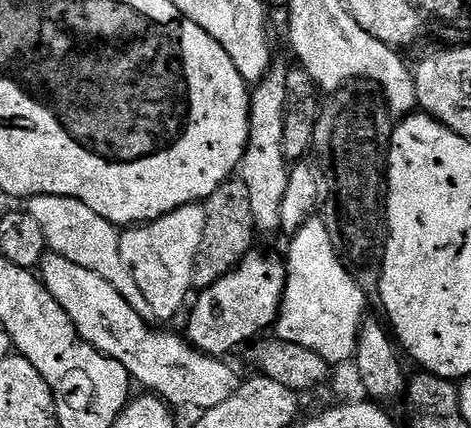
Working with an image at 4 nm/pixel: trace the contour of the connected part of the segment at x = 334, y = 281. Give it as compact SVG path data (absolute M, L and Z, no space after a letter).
M313 217L300 226L299 231L291 236L292 244L286 254L288 280L284 290L284 300L280 306L280 315L274 324L275 338L282 341L294 341L294 345L306 345L306 349L314 349L330 365L355 360L356 346L361 326L366 318L364 290L354 281L347 266L336 247L332 243L330 233L326 229L323 218Z

